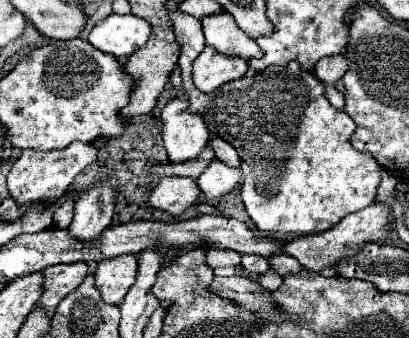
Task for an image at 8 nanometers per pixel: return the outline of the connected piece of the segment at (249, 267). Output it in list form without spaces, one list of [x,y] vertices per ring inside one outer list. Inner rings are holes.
[[[243,255],[241,267],[243,267],[245,271],[249,271],[249,275],[259,277],[259,275],[263,275],[265,271],[269,271],[269,261],[267,261],[265,257],[257,257],[257,255]]]

